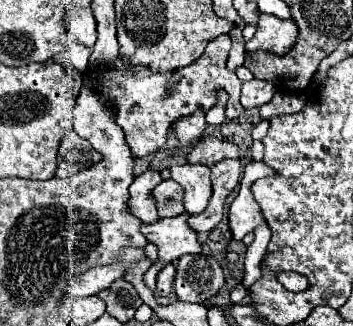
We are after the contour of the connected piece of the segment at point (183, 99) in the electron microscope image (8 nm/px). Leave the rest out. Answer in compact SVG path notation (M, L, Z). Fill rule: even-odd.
M219 35L217 39L209 41L205 53L193 61L189 67L183 67L175 73L145 73L145 69L129 69L127 63L121 59L115 61L115 65L105 71L103 79L103 69L97 73L97 83L101 89L101 95L111 101L117 109L117 125L125 131L127 145L131 147L135 157L145 157L167 141L169 127L175 119L183 115L191 115L197 107L203 107L205 111L213 107L215 103L215 89L223 87L229 93L227 101L227 119L237 119L243 115L243 105L239 101L241 95L241 79L225 69L225 61L231 49L231 37L229 35ZM167 87L171 87L171 95L167 95Z

